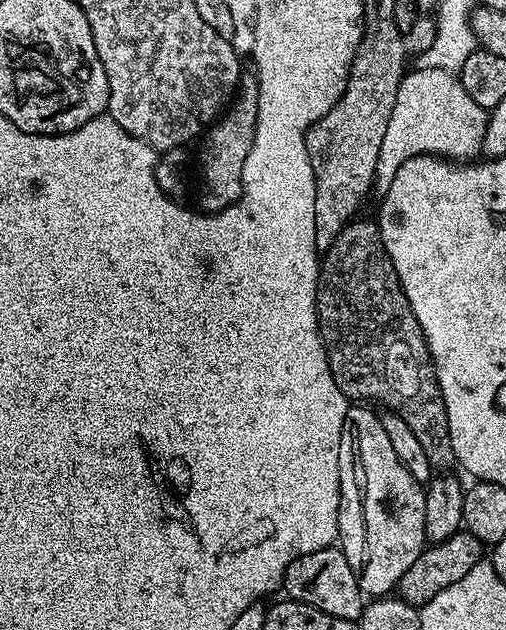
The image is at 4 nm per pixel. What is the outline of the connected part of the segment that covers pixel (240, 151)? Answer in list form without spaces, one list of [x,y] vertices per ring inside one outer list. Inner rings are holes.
[[[252,96],[239,98],[231,103],[227,113],[207,131],[203,139],[204,186],[208,189],[208,199],[205,200],[203,209],[208,212],[224,210],[244,193],[244,165],[256,139],[256,100]]]

